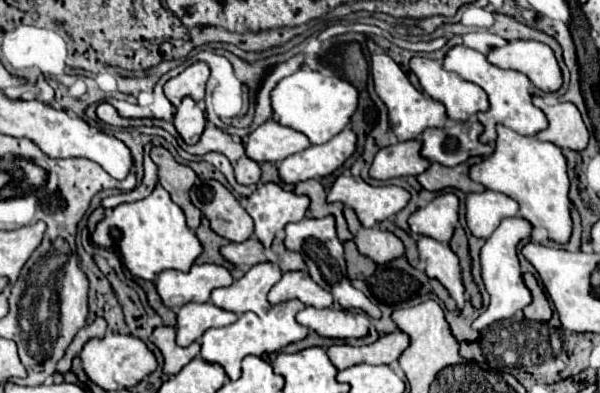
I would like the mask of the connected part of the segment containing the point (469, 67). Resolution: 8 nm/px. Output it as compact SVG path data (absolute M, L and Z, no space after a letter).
M456 45L448 51L448 55L444 57L444 69L458 73L466 81L476 83L486 91L488 101L490 101L490 109L486 113L478 113L478 121L484 125L484 133L480 135L482 143L492 143L494 141L494 127L496 125L506 125L520 135L536 135L538 131L548 127L548 121L546 121L544 113L538 107L532 105L530 81L528 81L526 75L522 75L518 71L498 69L498 67L490 65L480 51L464 47L464 45Z

